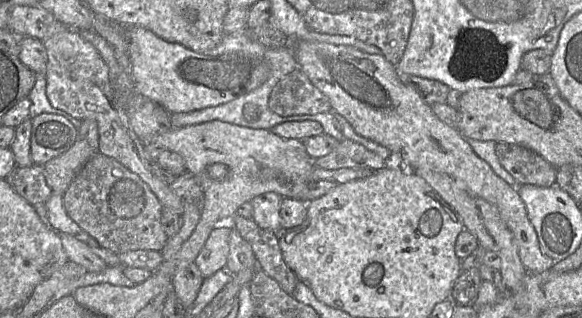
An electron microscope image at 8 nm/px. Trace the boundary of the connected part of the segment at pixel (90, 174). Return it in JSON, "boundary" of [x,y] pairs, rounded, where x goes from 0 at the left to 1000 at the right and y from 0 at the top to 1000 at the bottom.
{"boundary":[[[163,478],[108,613],[117,679],[167,761],[208,799],[230,786],[277,789],[289,742],[277,704],[280,645],[256,585],[201,503]]]}

